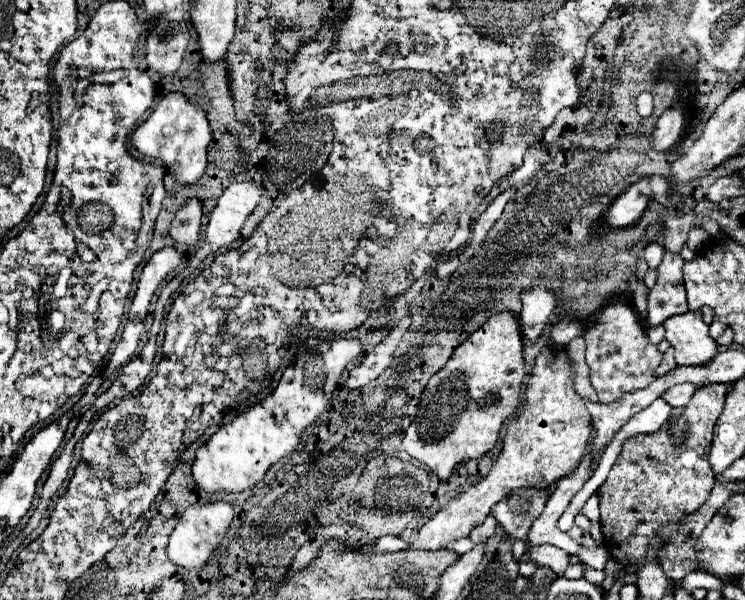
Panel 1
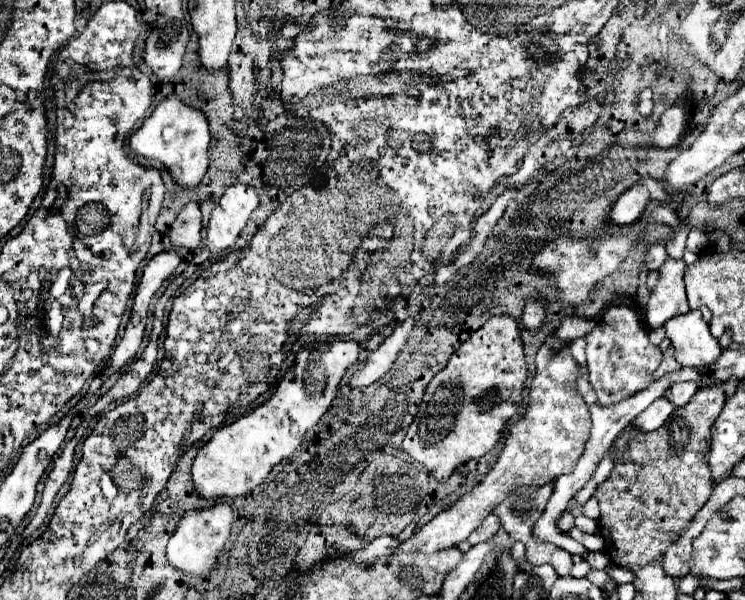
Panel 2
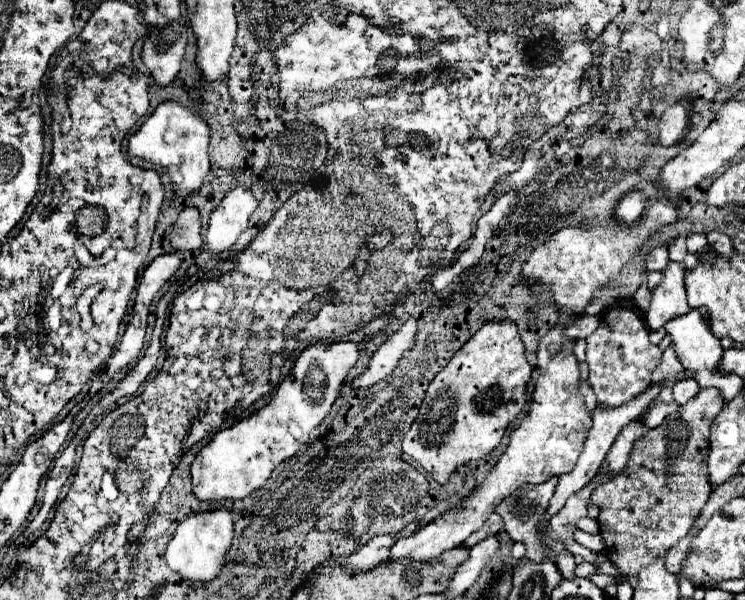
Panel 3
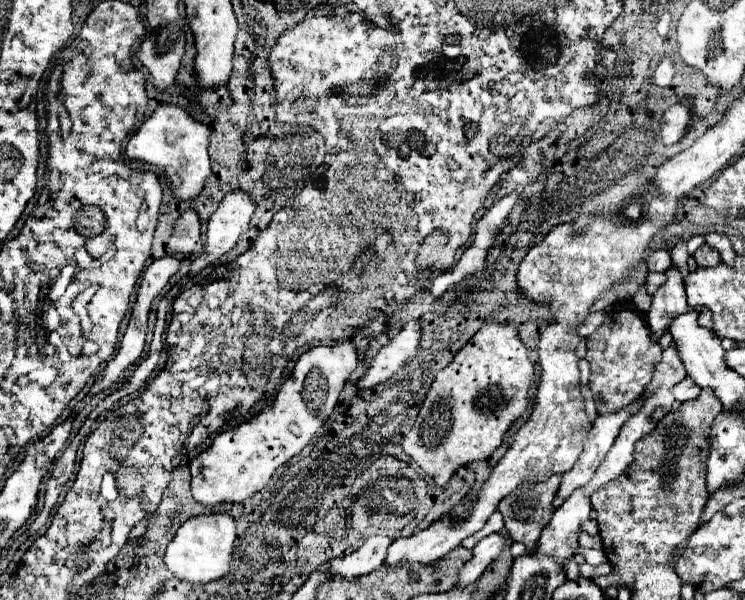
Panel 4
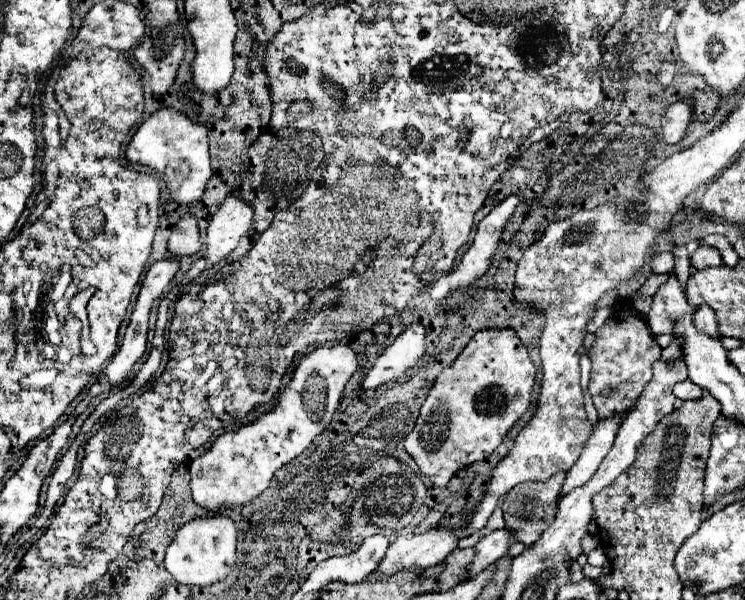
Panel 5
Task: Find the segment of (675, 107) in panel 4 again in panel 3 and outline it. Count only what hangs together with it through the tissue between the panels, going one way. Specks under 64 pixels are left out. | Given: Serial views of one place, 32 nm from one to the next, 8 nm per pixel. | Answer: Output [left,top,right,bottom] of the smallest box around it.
[658,104,688,146]

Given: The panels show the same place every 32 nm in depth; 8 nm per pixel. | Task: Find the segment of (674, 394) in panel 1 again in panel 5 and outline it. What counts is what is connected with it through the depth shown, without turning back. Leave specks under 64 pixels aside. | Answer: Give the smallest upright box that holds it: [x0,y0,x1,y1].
[674,380,704,400]

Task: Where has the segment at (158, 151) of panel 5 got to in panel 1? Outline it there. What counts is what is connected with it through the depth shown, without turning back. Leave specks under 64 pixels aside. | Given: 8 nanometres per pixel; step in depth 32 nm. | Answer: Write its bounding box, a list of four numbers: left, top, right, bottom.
[132,92,212,184]

